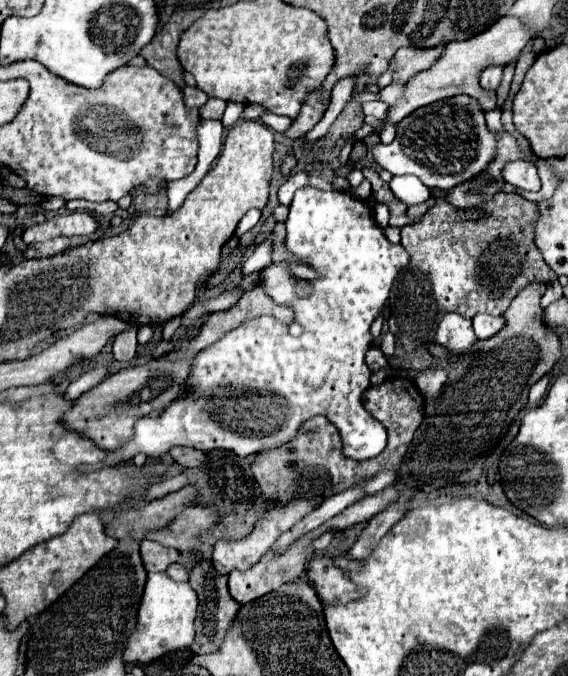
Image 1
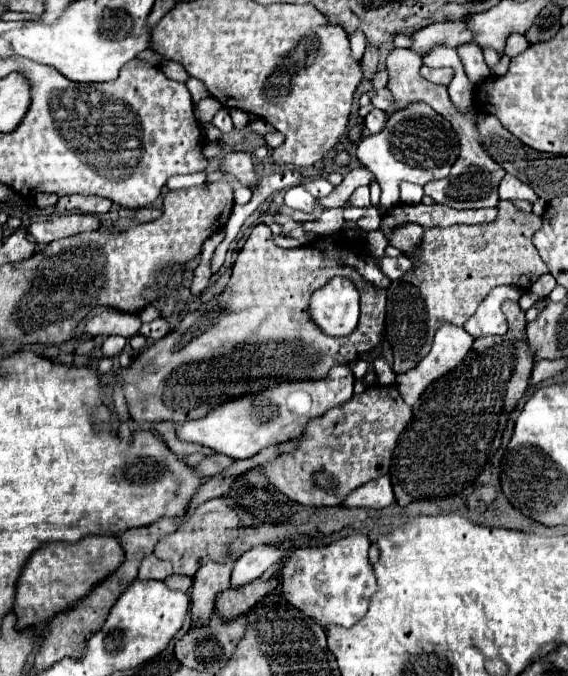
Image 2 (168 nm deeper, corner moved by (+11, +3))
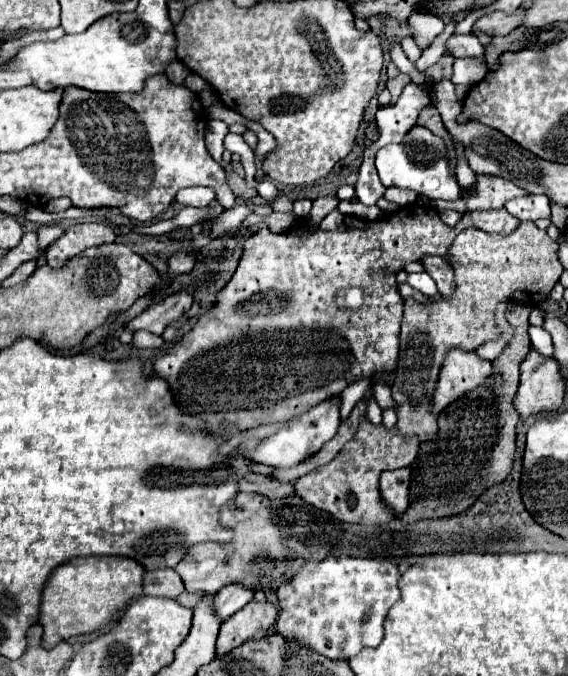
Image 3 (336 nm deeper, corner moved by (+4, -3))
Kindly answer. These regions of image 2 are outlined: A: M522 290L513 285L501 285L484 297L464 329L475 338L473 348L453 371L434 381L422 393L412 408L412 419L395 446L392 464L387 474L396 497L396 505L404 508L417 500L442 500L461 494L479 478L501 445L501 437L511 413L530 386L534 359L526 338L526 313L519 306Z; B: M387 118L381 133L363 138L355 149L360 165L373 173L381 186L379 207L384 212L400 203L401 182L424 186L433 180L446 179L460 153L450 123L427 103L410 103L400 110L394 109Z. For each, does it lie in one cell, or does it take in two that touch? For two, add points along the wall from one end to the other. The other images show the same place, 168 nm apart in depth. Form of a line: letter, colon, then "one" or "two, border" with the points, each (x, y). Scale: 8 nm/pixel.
A: two, border (516, 301), (509, 299), (501, 306), (507, 321), (507, 329), (503, 334), (475, 339)
B: one

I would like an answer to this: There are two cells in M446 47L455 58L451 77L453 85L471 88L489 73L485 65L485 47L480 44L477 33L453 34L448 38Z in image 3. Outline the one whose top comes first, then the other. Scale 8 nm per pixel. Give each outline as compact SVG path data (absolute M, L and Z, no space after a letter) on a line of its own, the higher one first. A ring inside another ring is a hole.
M477 33L465 35L451 35L446 42L446 47L454 58L476 59L485 62L485 47L480 44Z
M455 58L452 68L453 85L464 85L469 88L480 83L484 77L489 73L485 62L479 62L476 59L459 59Z

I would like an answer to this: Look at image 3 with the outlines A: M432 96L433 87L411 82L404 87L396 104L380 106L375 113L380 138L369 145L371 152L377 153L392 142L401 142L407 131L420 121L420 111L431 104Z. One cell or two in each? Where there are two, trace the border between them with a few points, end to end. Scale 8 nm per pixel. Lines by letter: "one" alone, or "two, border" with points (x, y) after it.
A: one

